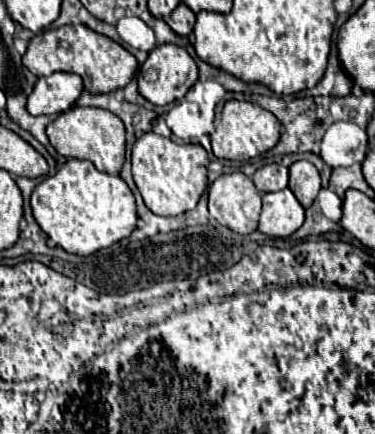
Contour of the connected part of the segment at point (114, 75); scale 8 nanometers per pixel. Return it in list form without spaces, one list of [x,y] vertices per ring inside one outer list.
[[[61,26],[55,30],[45,30],[35,34],[29,40],[27,54],[23,64],[35,76],[49,76],[53,72],[73,72],[83,78],[83,86],[91,94],[109,94],[117,88],[125,88],[137,72],[137,60],[115,40],[93,32],[91,28],[79,26]]]

